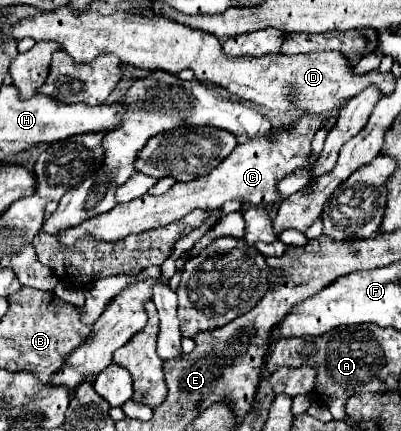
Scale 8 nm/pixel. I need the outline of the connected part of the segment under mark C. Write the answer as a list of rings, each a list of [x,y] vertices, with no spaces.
[[[328,113],[326,115],[302,115],[294,123],[294,127],[290,127],[288,131],[282,131],[282,135],[278,135],[276,139],[258,137],[258,139],[246,141],[242,145],[236,145],[236,149],[228,155],[228,159],[224,159],[216,169],[212,169],[204,177],[196,177],[188,183],[178,181],[162,195],[144,195],[140,199],[120,203],[108,213],[90,217],[88,221],[82,221],[80,225],[76,225],[72,229],[62,229],[60,233],[56,233],[56,237],[58,237],[60,245],[64,245],[64,247],[74,245],[80,237],[96,237],[98,241],[120,241],[132,233],[166,227],[198,207],[212,211],[232,199],[272,211],[280,203],[278,183],[286,175],[290,175],[296,167],[302,167],[306,163],[308,155],[310,155],[312,135],[322,127],[322,123],[326,119],[328,119]]]

